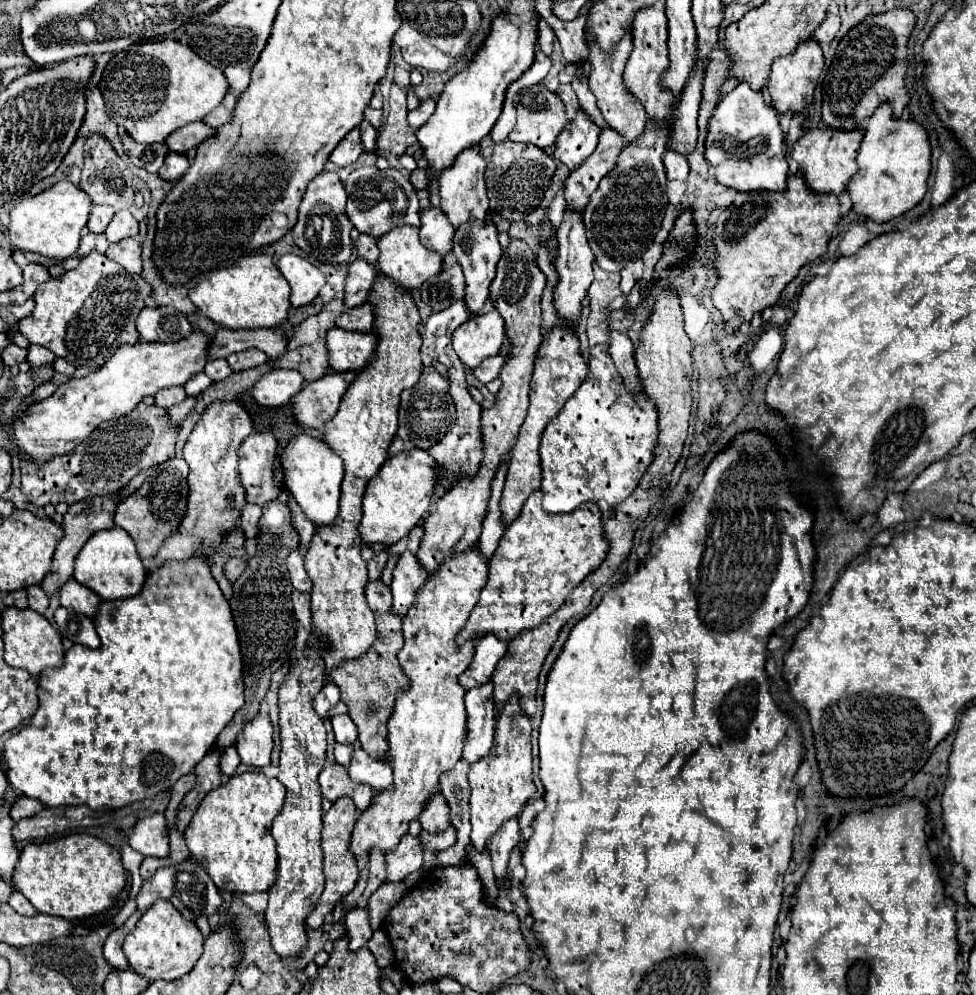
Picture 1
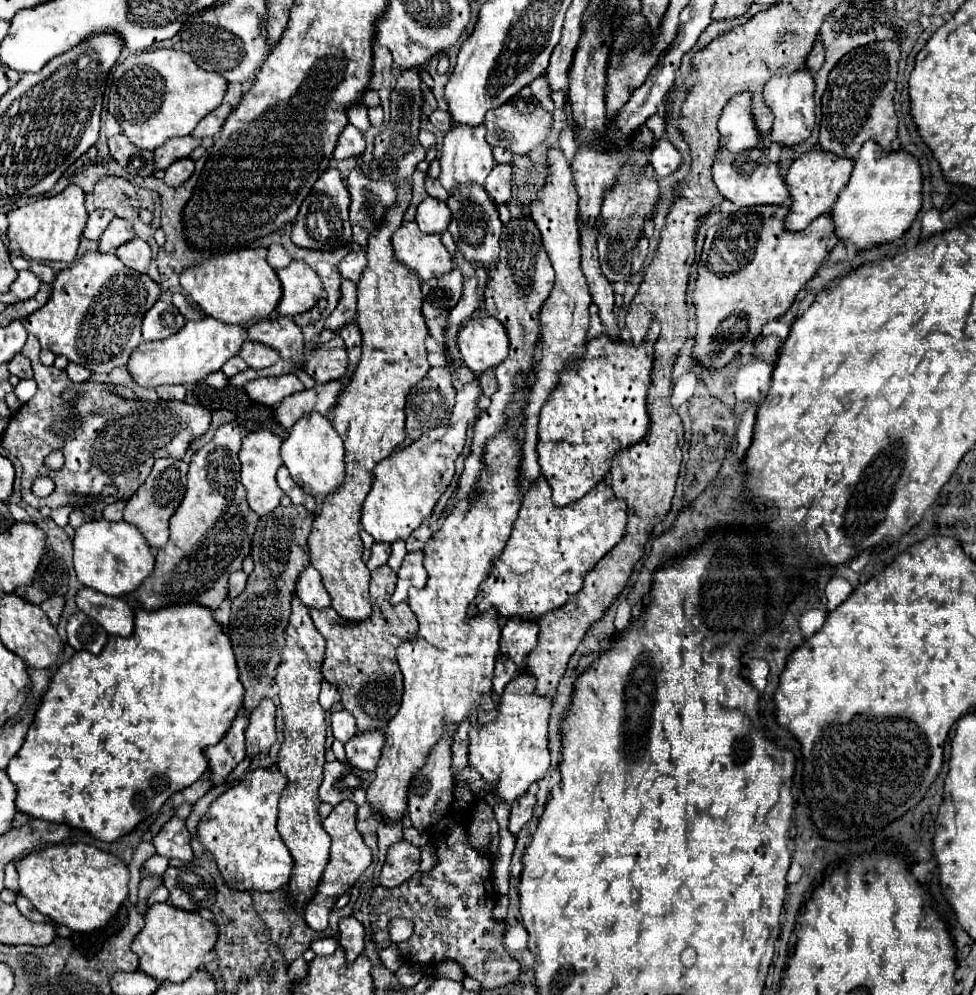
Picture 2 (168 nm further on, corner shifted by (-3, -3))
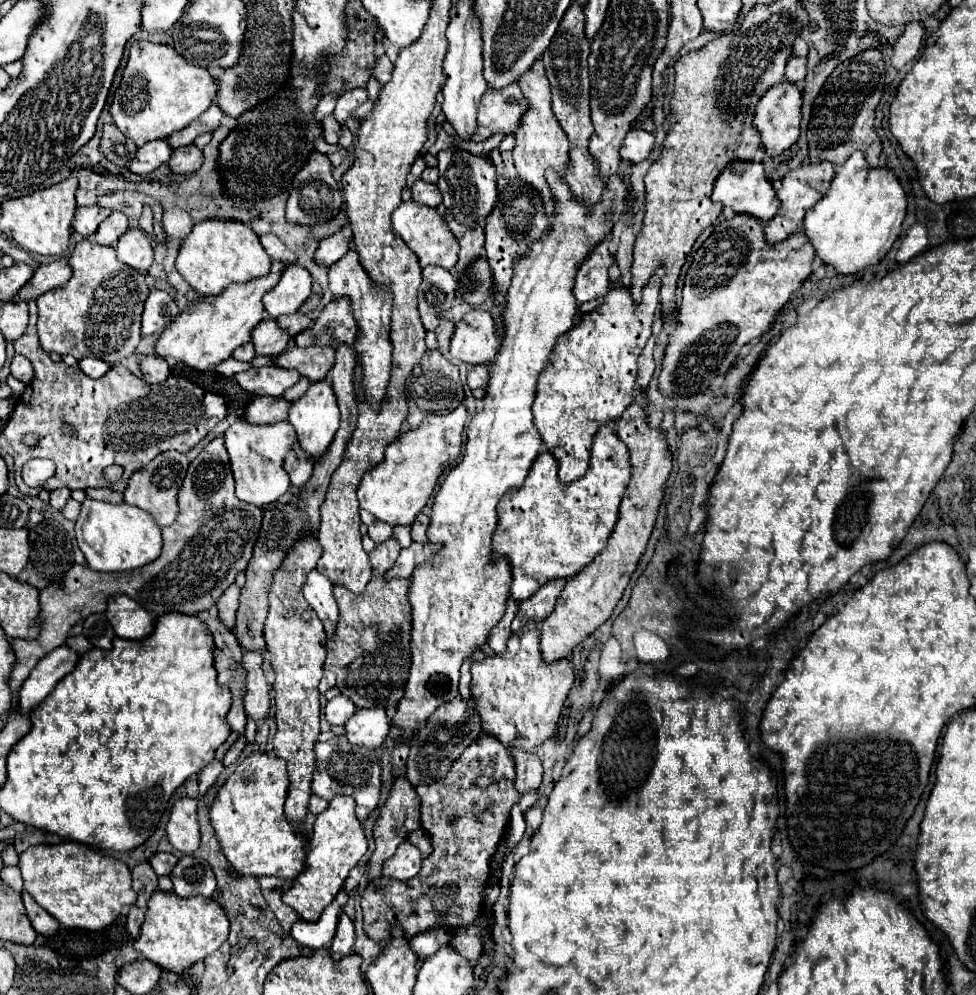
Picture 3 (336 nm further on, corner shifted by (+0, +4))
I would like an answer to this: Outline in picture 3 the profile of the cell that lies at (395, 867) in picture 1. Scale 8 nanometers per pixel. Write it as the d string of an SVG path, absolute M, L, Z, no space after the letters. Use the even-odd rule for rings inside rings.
M402 842L396 850L396 854L386 860L382 874L394 880L410 880L412 876L416 876L422 868L422 854L416 846L412 846L410 842Z

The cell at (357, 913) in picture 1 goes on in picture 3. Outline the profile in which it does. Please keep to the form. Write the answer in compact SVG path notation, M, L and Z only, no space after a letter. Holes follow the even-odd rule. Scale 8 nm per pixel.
M342 912L340 920L338 920L336 934L334 934L332 944L330 944L330 956L332 956L332 960L340 960L342 956L352 954L354 940L356 940L356 936L354 936L354 922Z

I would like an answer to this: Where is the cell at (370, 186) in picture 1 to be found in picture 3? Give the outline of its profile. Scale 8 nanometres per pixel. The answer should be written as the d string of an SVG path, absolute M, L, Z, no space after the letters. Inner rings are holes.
M346 226L342 232L324 238L314 254L314 262L320 266L332 266L338 258L348 252L348 242L352 240L352 228Z

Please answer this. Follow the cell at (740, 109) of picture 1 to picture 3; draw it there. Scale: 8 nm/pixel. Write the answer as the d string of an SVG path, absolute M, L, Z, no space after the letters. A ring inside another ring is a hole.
M734 162L734 164L730 164L726 168L726 172L722 172L722 176L718 176L714 192L712 192L712 200L720 202L722 206L732 208L736 214L746 214L746 216L752 216L760 222L772 220L774 214L778 212L776 192L764 176L764 166L758 162Z

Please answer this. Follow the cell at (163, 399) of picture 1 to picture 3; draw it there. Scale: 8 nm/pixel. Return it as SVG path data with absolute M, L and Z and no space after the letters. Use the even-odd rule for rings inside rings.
M136 354L138 364L140 364L140 372L144 376L146 382L150 384L160 384L170 376L170 366L164 358L160 356L144 356L144 354Z

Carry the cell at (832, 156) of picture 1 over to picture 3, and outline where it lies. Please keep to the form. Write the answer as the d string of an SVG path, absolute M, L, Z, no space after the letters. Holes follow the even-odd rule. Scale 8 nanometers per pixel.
M802 164L800 168L788 172L782 178L780 190L776 192L778 200L780 200L780 210L774 216L774 220L770 220L770 224L764 226L764 234L766 234L766 244L774 246L778 242L784 242L788 236L792 236L794 232L800 230L802 220L806 210L810 210L830 188L830 182L834 178L834 166L832 164Z

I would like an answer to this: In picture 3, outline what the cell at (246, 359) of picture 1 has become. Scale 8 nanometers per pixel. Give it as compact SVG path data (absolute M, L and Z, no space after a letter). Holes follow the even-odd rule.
M264 318L252 332L256 354L262 354L262 356L278 356L280 352L286 350L288 340L290 336L272 318Z

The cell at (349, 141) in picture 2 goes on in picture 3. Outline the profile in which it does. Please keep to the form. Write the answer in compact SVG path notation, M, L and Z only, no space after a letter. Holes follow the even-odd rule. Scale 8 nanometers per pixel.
M324 116L322 118L322 136L328 144L338 144L338 138L340 138L340 124L332 118L332 116Z

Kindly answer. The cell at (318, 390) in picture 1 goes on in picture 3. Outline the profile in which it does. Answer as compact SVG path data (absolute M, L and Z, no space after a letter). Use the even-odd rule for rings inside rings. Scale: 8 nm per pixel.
M256 396L244 410L244 420L250 424L276 424L288 418L290 404L284 398L270 398L270 396Z

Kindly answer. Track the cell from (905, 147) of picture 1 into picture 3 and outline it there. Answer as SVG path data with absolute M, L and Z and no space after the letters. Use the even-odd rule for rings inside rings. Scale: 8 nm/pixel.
M854 152L842 168L836 170L830 190L824 198L804 216L802 232L810 240L816 256L836 270L840 276L852 276L862 272L866 266L876 266L892 248L892 244L900 238L902 220L906 216L906 192L902 190L898 178L888 168L866 168L866 160L862 160L860 152Z

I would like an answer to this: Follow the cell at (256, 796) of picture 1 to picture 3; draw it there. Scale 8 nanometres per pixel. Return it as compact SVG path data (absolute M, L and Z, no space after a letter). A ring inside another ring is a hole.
M252 752L220 786L210 808L210 818L222 852L226 858L230 858L230 864L238 874L294 880L306 868L308 840L296 832L296 828L284 816L288 784L290 780L286 772L286 760Z

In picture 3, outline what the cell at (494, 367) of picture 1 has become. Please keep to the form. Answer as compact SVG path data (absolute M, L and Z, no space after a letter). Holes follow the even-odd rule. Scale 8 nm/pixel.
M466 408L450 412L448 416L428 416L414 430L398 436L384 454L384 460L366 472L358 488L360 508L374 514L390 526L412 524L418 512L426 506L428 498L438 484L438 478L456 464L462 450L462 430L466 422Z

